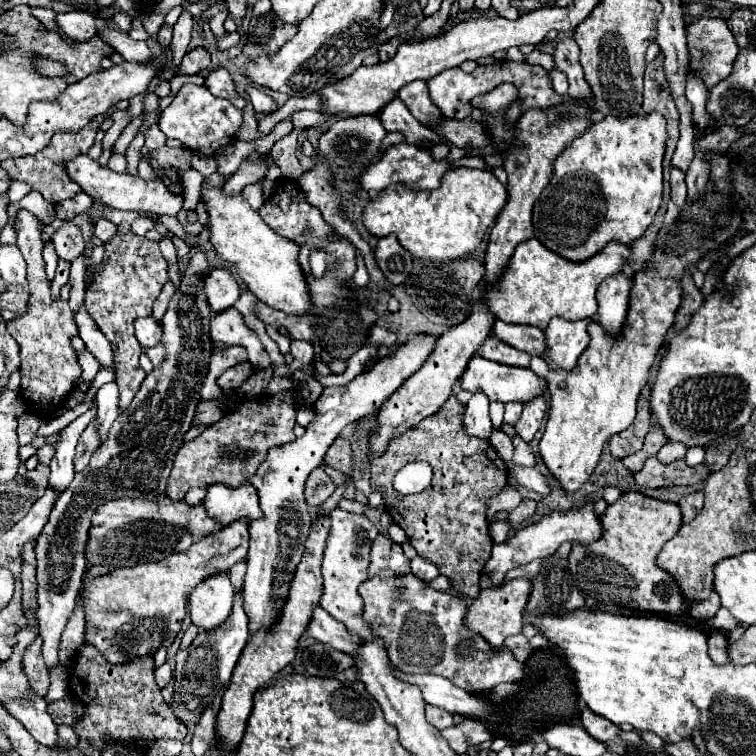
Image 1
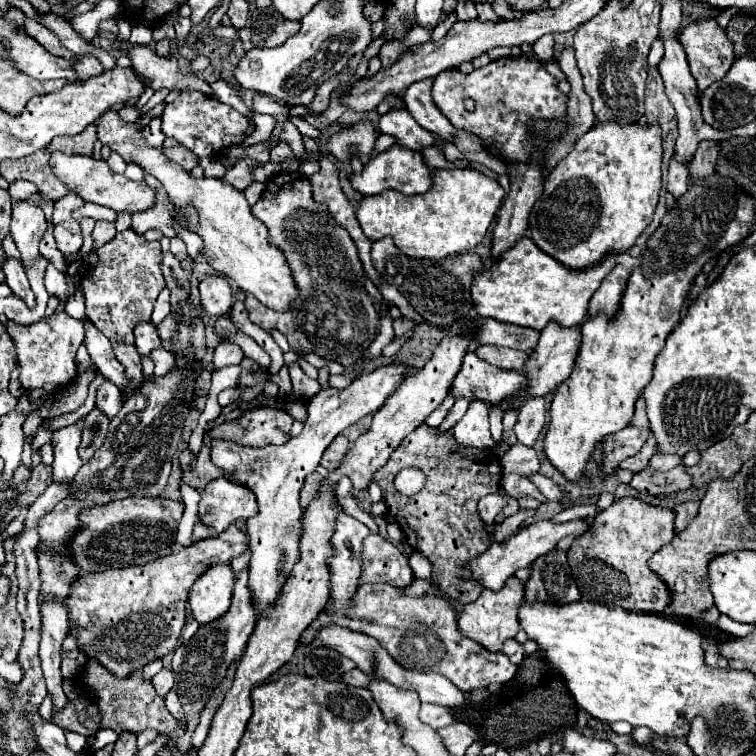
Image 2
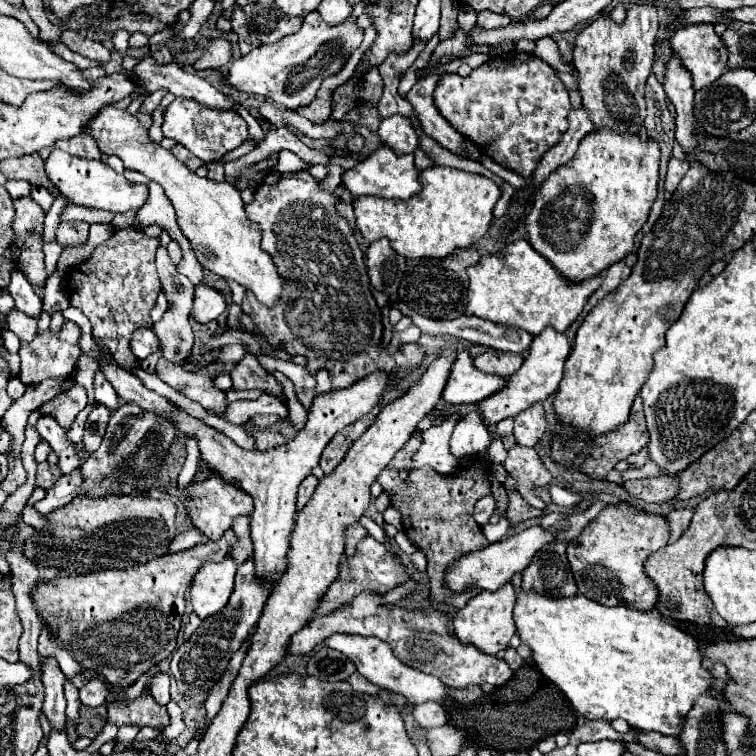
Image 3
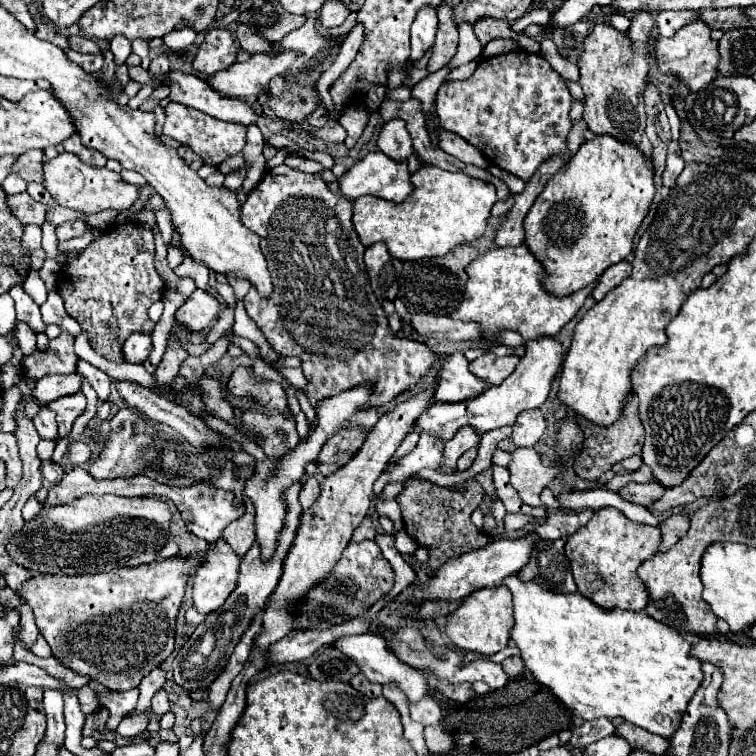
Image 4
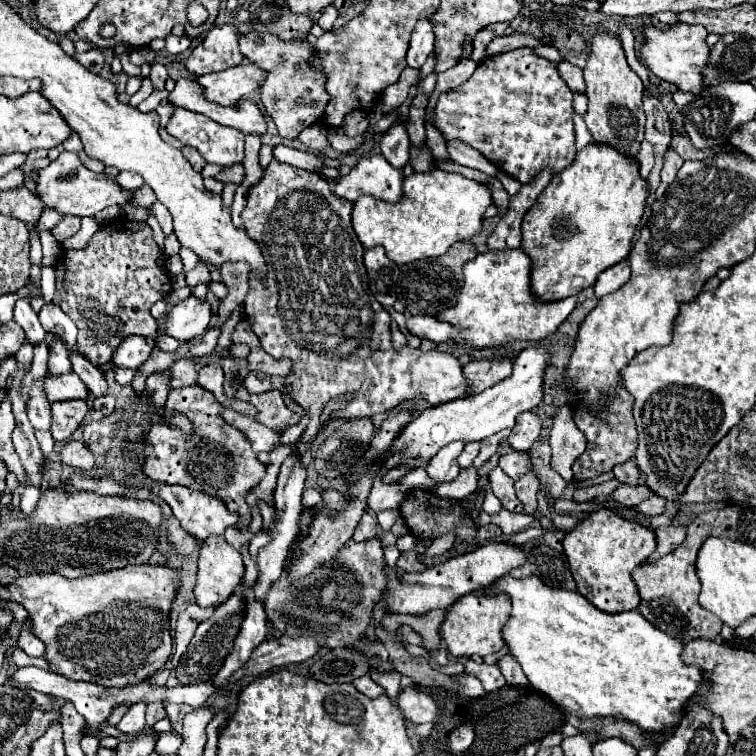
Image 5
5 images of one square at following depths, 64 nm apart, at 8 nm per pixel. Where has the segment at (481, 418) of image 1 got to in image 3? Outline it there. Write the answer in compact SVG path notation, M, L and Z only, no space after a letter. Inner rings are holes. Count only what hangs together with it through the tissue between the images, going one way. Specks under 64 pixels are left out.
M472 412L468 418L462 418L450 438L450 452L456 458L468 456L468 454L478 454L488 450L490 446L490 434L484 422L480 422L480 414Z

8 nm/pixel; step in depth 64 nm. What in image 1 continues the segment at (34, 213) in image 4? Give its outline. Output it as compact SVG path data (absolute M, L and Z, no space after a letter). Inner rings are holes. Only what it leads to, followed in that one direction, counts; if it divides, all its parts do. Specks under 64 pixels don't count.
M28 210L18 212L16 220L18 228L18 248L28 264L28 288L30 288L30 300L28 300L28 310L22 318L10 320L8 322L8 332L16 342L20 342L22 348L22 364L20 364L20 374L22 374L22 396L24 400L38 410L42 416L46 412L56 412L64 398L74 390L82 368L76 360L76 352L70 346L70 334L78 334L72 310L66 300L52 298L52 286L48 282L46 270L44 270L44 260L42 260L42 222L32 216Z

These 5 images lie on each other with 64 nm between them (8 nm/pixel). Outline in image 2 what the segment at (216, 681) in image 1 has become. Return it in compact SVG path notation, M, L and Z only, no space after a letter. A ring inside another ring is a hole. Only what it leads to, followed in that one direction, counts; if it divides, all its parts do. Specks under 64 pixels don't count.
M244 570L240 578L236 580L232 606L228 608L228 612L216 622L210 622L216 626L210 626L210 624L200 626L194 638L188 644L178 646L174 652L172 672L182 672L182 688L178 690L178 696L180 696L180 704L186 716L194 716L204 710L206 702L212 696L212 690L216 690L216 686L226 678L228 666L242 656L246 642L256 626L256 612L252 610L252 604L250 604L252 600L250 600L246 582L248 582L248 570Z

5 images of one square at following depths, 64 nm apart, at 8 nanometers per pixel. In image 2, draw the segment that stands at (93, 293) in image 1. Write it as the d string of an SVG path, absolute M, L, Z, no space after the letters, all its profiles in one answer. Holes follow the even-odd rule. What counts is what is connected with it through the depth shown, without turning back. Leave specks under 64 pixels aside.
M126 230L118 232L110 242L98 248L98 256L98 264L82 276L86 316L112 342L114 354L128 374L128 382L132 386L140 386L144 382L144 372L132 330L140 320L150 320L152 304L164 288L164 274L160 270L160 242L148 242L134 230Z

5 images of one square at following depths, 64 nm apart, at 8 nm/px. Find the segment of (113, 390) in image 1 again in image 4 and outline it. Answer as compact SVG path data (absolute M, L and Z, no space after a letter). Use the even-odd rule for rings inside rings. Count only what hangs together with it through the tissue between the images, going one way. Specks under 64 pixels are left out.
M78 360L76 370L78 370L80 374L84 374L84 376L90 380L90 384L92 384L92 388L96 390L96 394L98 394L98 398L100 398L100 400L110 402L110 388L112 388L112 380L110 380L110 376L108 376L106 372L102 372L100 368L96 368L96 366L88 364L86 360Z

